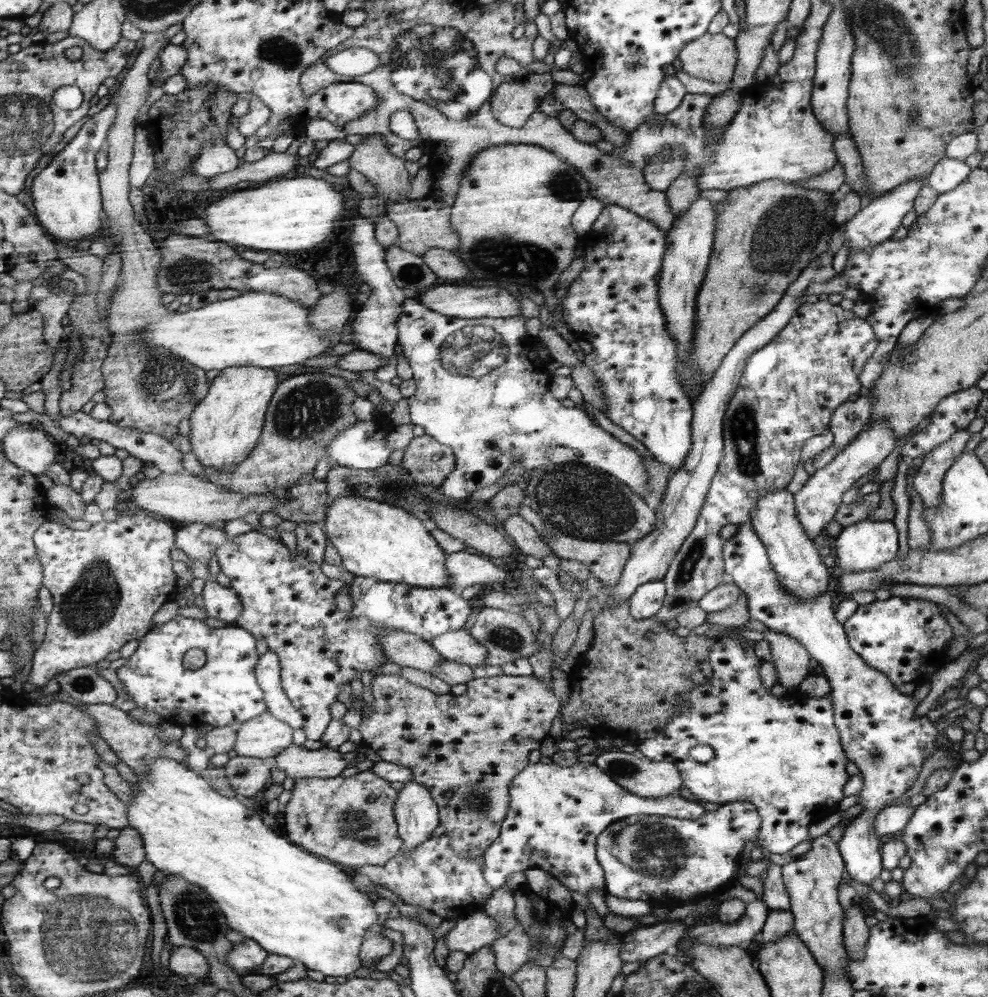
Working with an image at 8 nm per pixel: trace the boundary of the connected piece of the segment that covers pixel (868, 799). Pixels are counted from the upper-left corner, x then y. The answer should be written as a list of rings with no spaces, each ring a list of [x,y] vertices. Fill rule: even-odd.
[[[750,523],[737,524],[736,534],[723,542],[723,561],[727,578],[734,583],[745,594],[749,616],[753,620],[762,622],[767,630],[782,632],[796,638],[800,644],[808,650],[810,657],[818,662],[824,672],[824,678],[828,680],[831,688],[830,700],[833,701],[833,720],[836,722],[838,732],[841,735],[841,743],[845,747],[846,759],[858,767],[864,786],[858,793],[857,803],[862,805],[862,810],[851,820],[849,826],[844,829],[842,839],[837,842],[841,855],[844,857],[847,874],[858,882],[869,884],[876,876],[880,877],[882,872],[882,836],[876,832],[873,826],[874,819],[879,815],[879,811],[892,804],[894,798],[904,796],[912,784],[916,781],[921,767],[928,760],[934,751],[949,750],[946,744],[949,743],[944,736],[943,744],[937,744],[938,725],[926,717],[926,715],[916,717],[916,707],[919,703],[914,700],[914,696],[906,696],[897,689],[897,686],[882,672],[870,668],[862,657],[858,656],[850,646],[849,634],[846,634],[845,625],[840,624],[835,618],[835,611],[832,608],[832,597],[822,595],[820,599],[806,602],[797,599],[785,591],[778,580],[777,572],[773,563],[769,559],[768,549],[761,537],[754,532]]]

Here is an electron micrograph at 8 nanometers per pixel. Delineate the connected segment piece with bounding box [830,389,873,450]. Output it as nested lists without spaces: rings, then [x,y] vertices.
[[[863,389],[859,393],[859,397],[854,401],[846,401],[842,403],[836,411],[833,412],[831,434],[834,436],[832,448],[841,450],[851,443],[851,440],[866,428],[870,423],[871,396],[868,389]]]

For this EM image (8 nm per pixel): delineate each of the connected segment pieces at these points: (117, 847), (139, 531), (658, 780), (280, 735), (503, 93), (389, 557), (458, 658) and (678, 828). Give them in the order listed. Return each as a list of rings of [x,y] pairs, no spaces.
[[[133,826],[124,827],[114,842],[114,850],[110,854],[112,860],[128,866],[132,872],[136,873],[139,864],[146,860],[145,846],[138,830]]]
[[[133,508],[130,511],[119,512],[118,518],[114,521],[100,521],[95,523],[87,530],[73,530],[63,522],[58,524],[55,521],[46,521],[38,527],[34,535],[34,544],[37,547],[38,556],[44,565],[44,586],[51,592],[54,607],[48,619],[50,619],[44,636],[44,641],[34,651],[32,658],[32,668],[26,682],[36,684],[39,688],[44,687],[54,675],[63,671],[77,669],[80,667],[93,667],[96,663],[108,658],[108,654],[120,651],[120,649],[130,640],[145,637],[150,632],[150,624],[152,624],[152,614],[156,614],[160,610],[160,606],[164,602],[168,602],[172,598],[172,594],[176,592],[176,574],[172,570],[172,544],[174,544],[174,528],[168,522],[162,522],[162,518],[158,515],[145,511],[144,509]]]
[[[607,751],[600,753],[594,764],[598,768],[604,769],[611,777],[614,777],[614,780],[617,780],[618,784],[623,785],[630,792],[638,796],[657,799],[661,796],[678,794],[678,790],[684,787],[684,778],[681,776],[681,772],[676,765],[666,761],[658,762],[644,756],[636,758],[632,754],[632,751]]]
[[[266,710],[236,727],[234,750],[239,756],[271,761],[292,743],[295,729]]]
[[[528,73],[523,81],[499,84],[488,102],[494,118],[522,127],[555,83],[550,73]]]
[[[343,496],[329,501],[325,520],[322,523],[340,556],[341,566],[356,577],[373,578],[382,582],[404,583],[420,588],[446,588],[450,583],[445,549],[434,540],[432,532],[426,529],[422,520],[394,504],[370,500],[360,496]]]
[[[467,630],[444,633],[430,643],[446,661],[456,662],[472,669],[486,661],[486,648],[482,647]]]
[[[740,800],[722,804],[716,810],[706,811],[704,816],[696,820],[655,814],[632,815],[619,820],[606,827],[597,838],[597,859],[605,871],[605,887],[608,894],[624,900],[656,903],[662,898],[670,898],[671,902],[686,901],[686,898],[698,897],[702,892],[712,892],[732,878],[738,866],[738,862],[732,858],[740,856],[746,842],[756,844],[761,822],[757,805]]]

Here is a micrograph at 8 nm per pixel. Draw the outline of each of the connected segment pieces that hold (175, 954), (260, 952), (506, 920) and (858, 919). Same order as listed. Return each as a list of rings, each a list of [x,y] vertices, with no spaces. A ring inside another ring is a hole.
[[[176,946],[169,958],[169,967],[172,972],[182,977],[195,976],[207,980],[210,963],[208,959],[195,948]]]
[[[246,938],[242,943],[233,943],[233,950],[227,954],[227,963],[243,977],[249,970],[262,965],[268,955],[266,949],[262,948],[257,941]]]
[[[502,886],[494,888],[494,892],[484,905],[484,910],[495,918],[499,926],[499,937],[504,936],[518,923],[514,918],[515,902],[514,893],[516,890]]]
[[[852,902],[846,906],[844,918],[845,947],[849,958],[862,958],[867,940],[869,939],[869,924],[865,921],[866,915],[858,904]]]

